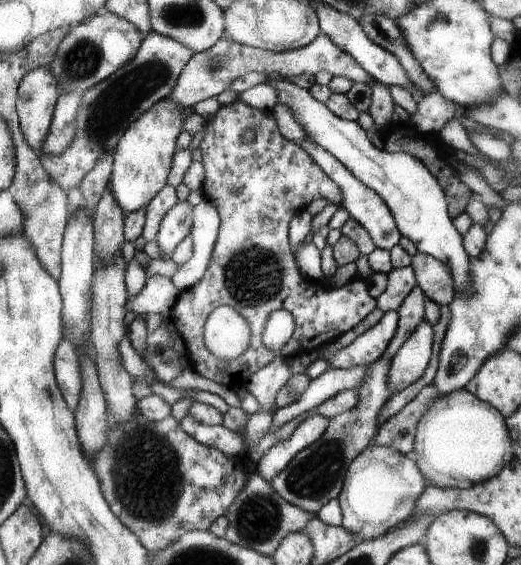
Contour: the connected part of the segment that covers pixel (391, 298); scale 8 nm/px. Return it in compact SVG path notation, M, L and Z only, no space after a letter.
M412 263L402 267L402 269L390 269L388 271L388 289L376 299L378 309L388 313L388 311L398 311L408 293L418 285L416 273Z

